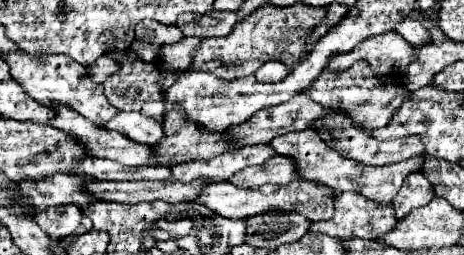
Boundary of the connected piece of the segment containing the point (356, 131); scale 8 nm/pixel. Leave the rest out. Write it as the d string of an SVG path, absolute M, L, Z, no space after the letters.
M332 113L330 117L324 117L322 121L318 121L316 131L320 133L322 141L326 141L326 145L330 145L330 149L338 151L342 157L346 159L354 159L360 161L364 165L390 165L390 163L398 163L416 155L426 153L422 137L400 137L400 139L392 139L392 141L378 141L372 133L372 129L354 125L352 117L348 115L340 115L340 113Z

